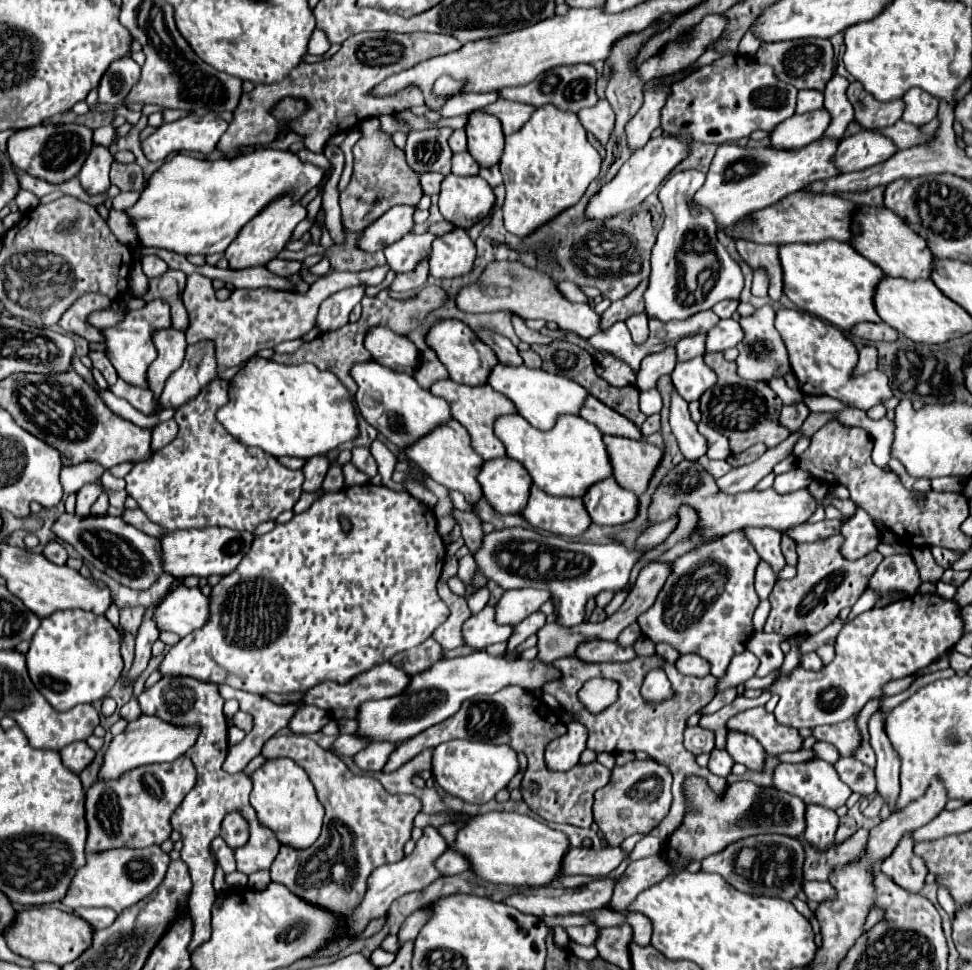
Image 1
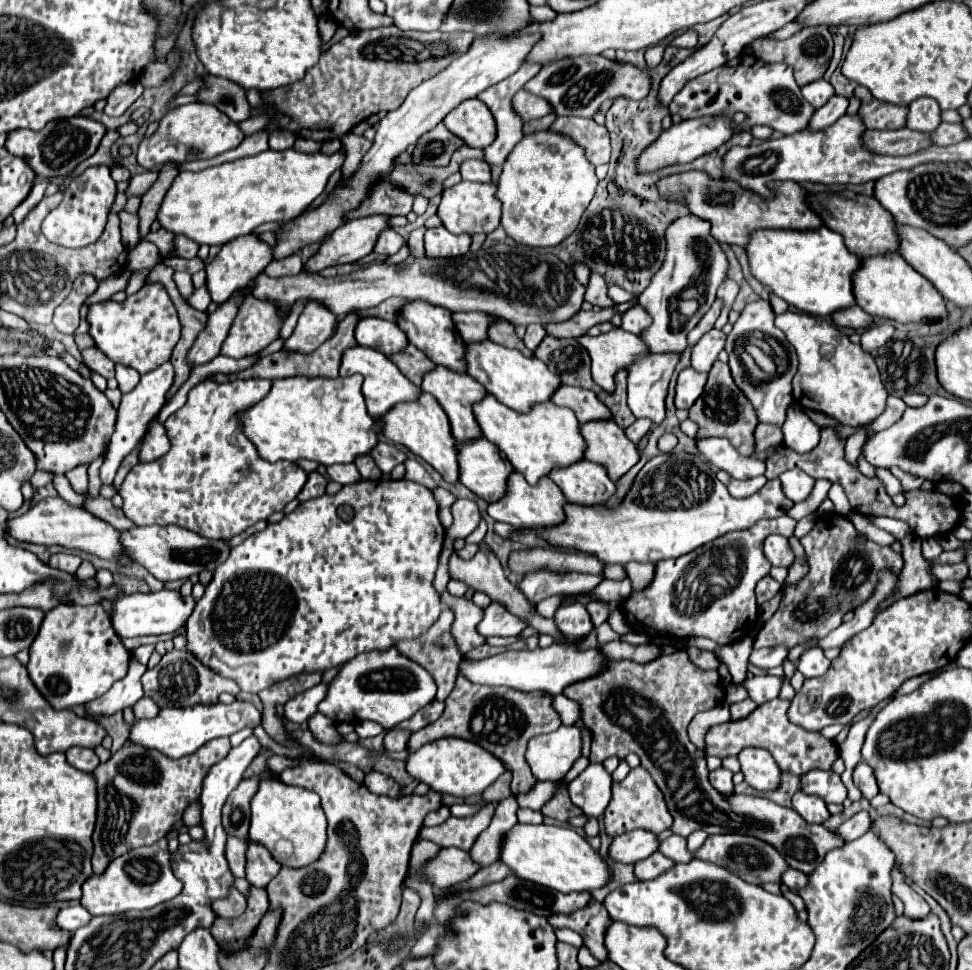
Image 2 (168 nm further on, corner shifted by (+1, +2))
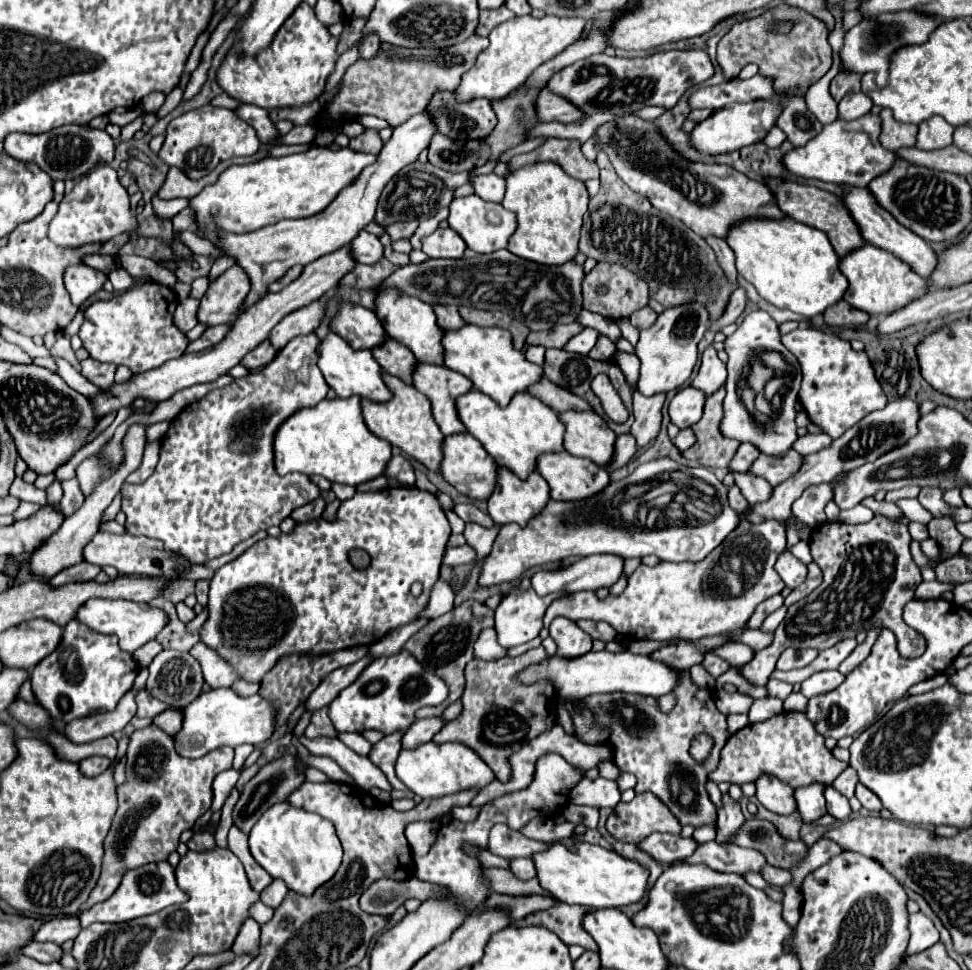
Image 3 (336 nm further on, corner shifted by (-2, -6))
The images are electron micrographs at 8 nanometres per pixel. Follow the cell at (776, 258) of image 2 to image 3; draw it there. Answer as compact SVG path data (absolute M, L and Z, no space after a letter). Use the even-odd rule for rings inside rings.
M788 216L784 220L744 220L728 232L726 242L734 250L738 274L778 308L812 318L842 300L848 288L848 280L838 268L840 258L828 236Z

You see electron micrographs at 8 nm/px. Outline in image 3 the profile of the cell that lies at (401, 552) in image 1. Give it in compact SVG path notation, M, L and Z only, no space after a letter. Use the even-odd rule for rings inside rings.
M386 488L380 492L362 492L362 494L354 494L354 498L342 502L338 516L334 522L326 522L324 518L306 522L296 526L296 530L292 534L282 534L278 538L264 538L260 542L256 542L252 548L248 548L242 556L238 556L234 562L222 566L220 570L216 570L212 582L210 582L210 600L208 600L208 610L210 616L206 620L206 624L200 628L200 638L206 646L214 648L244 680L248 682L260 682L262 676L286 654L292 652L300 652L300 654L310 654L310 656L322 656L322 654L330 654L336 650L344 650L344 648L352 648L352 646L370 646L374 642L378 642L384 634L388 634L390 630L408 624L416 618L416 614L426 606L428 596L430 596L430 588L432 584L438 580L438 572L440 572L440 564L442 564L442 556L444 556L444 548L450 536L450 526L446 520L446 514L438 502L438 498L430 492L422 492L418 488ZM352 548L362 548L370 554L372 562L366 570L356 570L350 560L348 560L348 552ZM414 582L422 582L422 594L416 598L410 594L410 586Z

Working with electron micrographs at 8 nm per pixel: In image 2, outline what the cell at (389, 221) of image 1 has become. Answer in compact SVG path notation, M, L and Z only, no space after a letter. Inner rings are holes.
M375 214L369 218L359 220L347 220L337 228L329 240L323 242L321 250L305 264L309 272L319 272L325 266L333 264L349 264L363 256L367 256L377 240L379 234L389 228L389 216L387 214Z

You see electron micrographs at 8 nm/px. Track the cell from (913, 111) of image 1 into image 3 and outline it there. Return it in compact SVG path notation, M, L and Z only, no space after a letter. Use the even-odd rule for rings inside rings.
M932 116L930 120L924 120L918 126L916 148L922 148L926 152L946 148L952 144L952 134L954 134L954 128L942 116Z

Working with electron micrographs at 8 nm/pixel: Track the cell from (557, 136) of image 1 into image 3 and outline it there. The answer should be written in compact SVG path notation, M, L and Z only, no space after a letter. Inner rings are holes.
M552 162L526 166L506 178L502 206L518 218L518 228L508 242L508 252L544 266L560 266L574 260L578 254L582 216L588 210L588 192L580 180L568 176Z

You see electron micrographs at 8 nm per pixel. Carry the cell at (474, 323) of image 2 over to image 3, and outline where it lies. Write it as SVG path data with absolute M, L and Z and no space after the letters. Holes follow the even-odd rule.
M432 304L434 308L434 314L436 314L436 322L440 328L444 330L458 330L462 328L466 322L460 318L458 314L458 308L452 308L452 306L444 306L444 304Z

